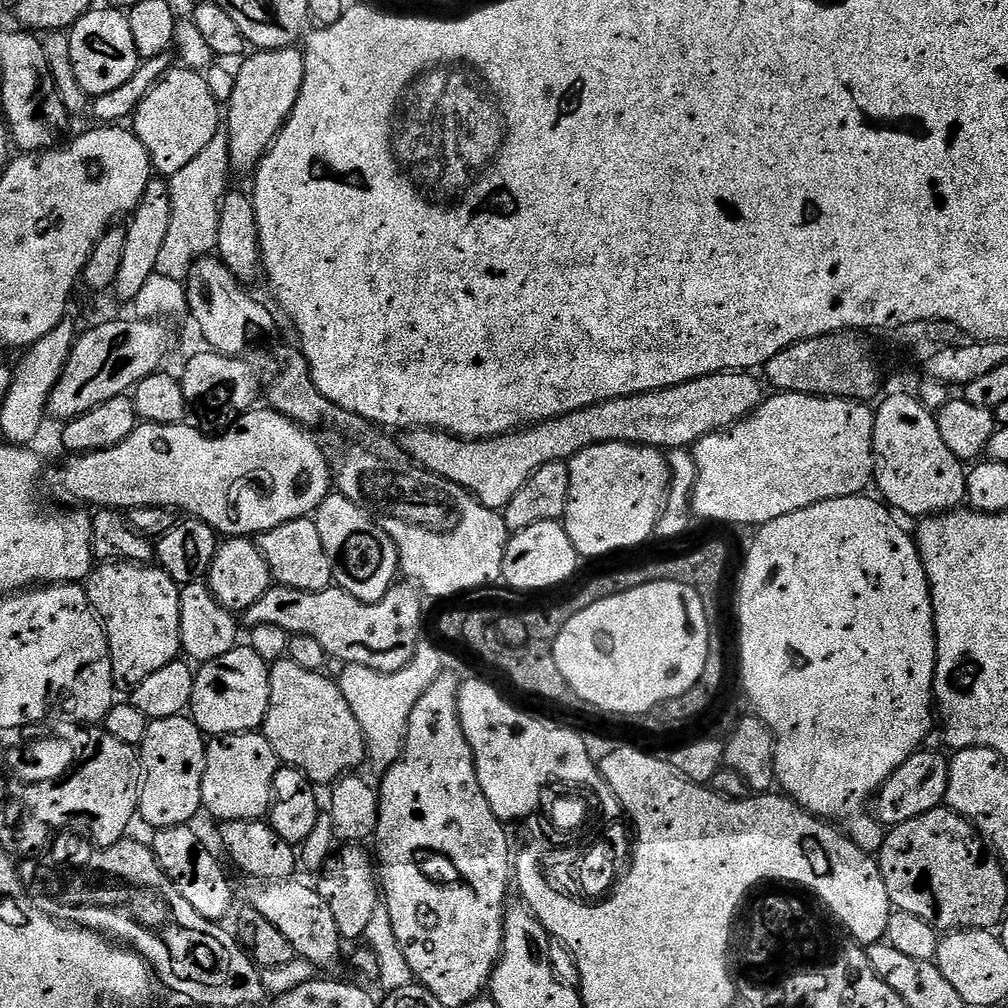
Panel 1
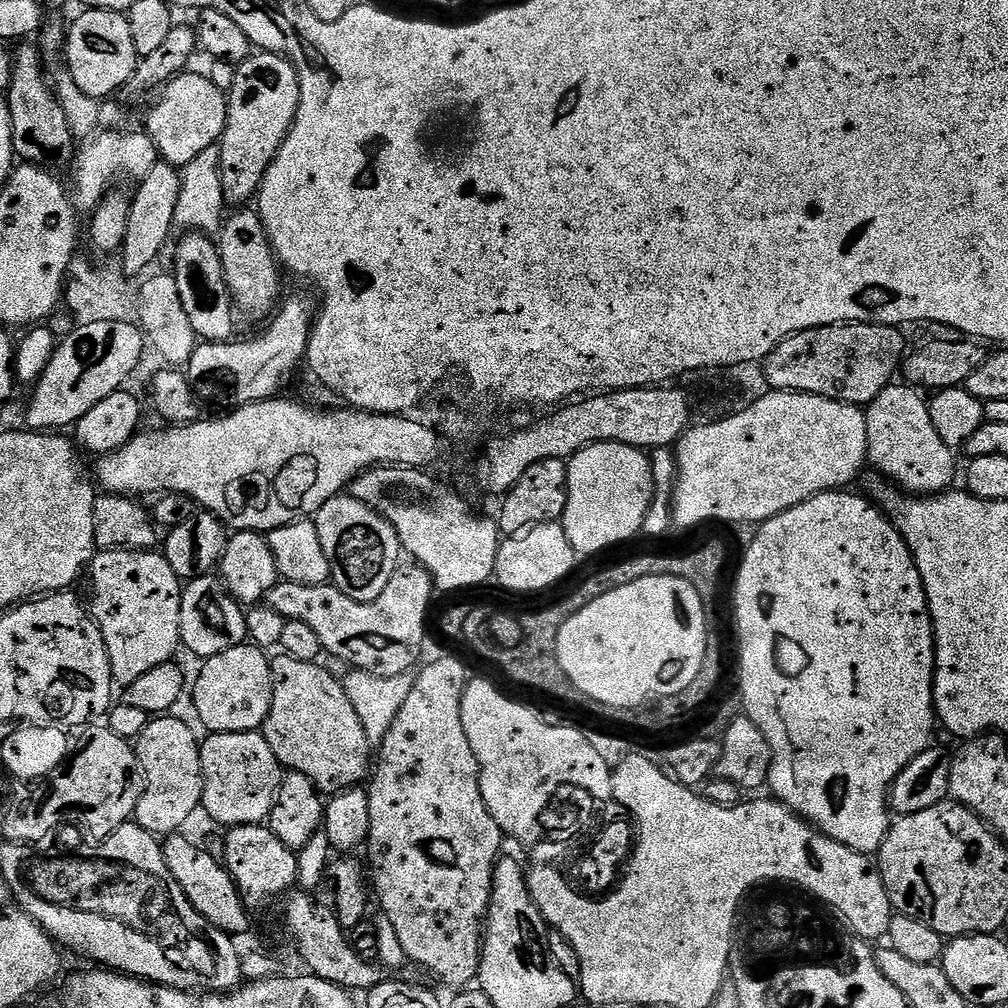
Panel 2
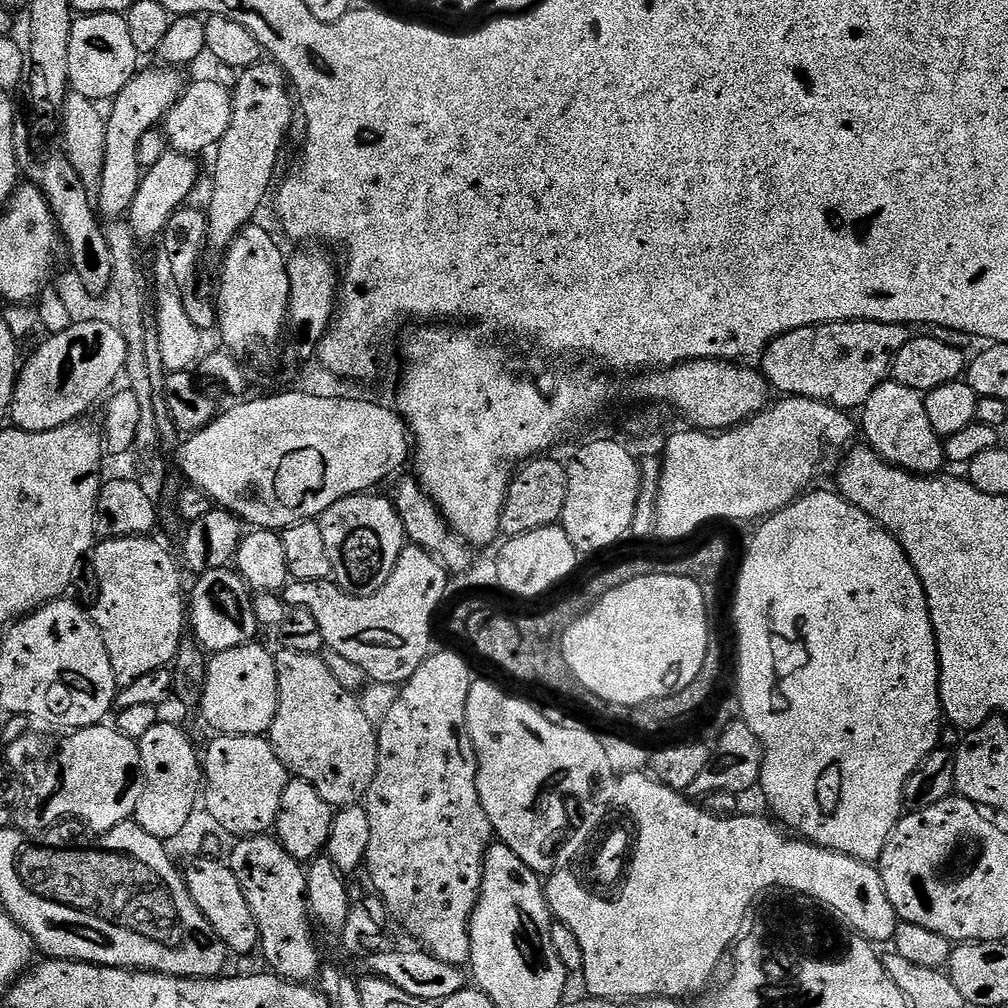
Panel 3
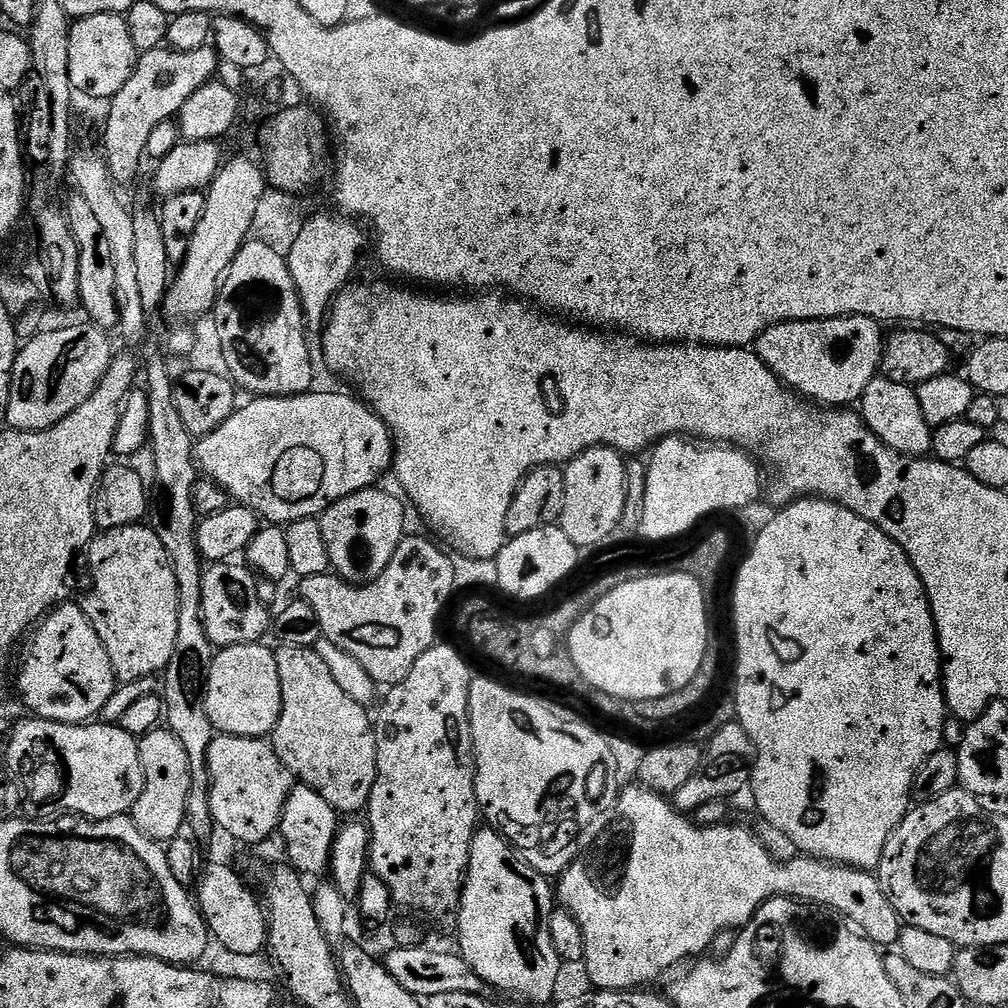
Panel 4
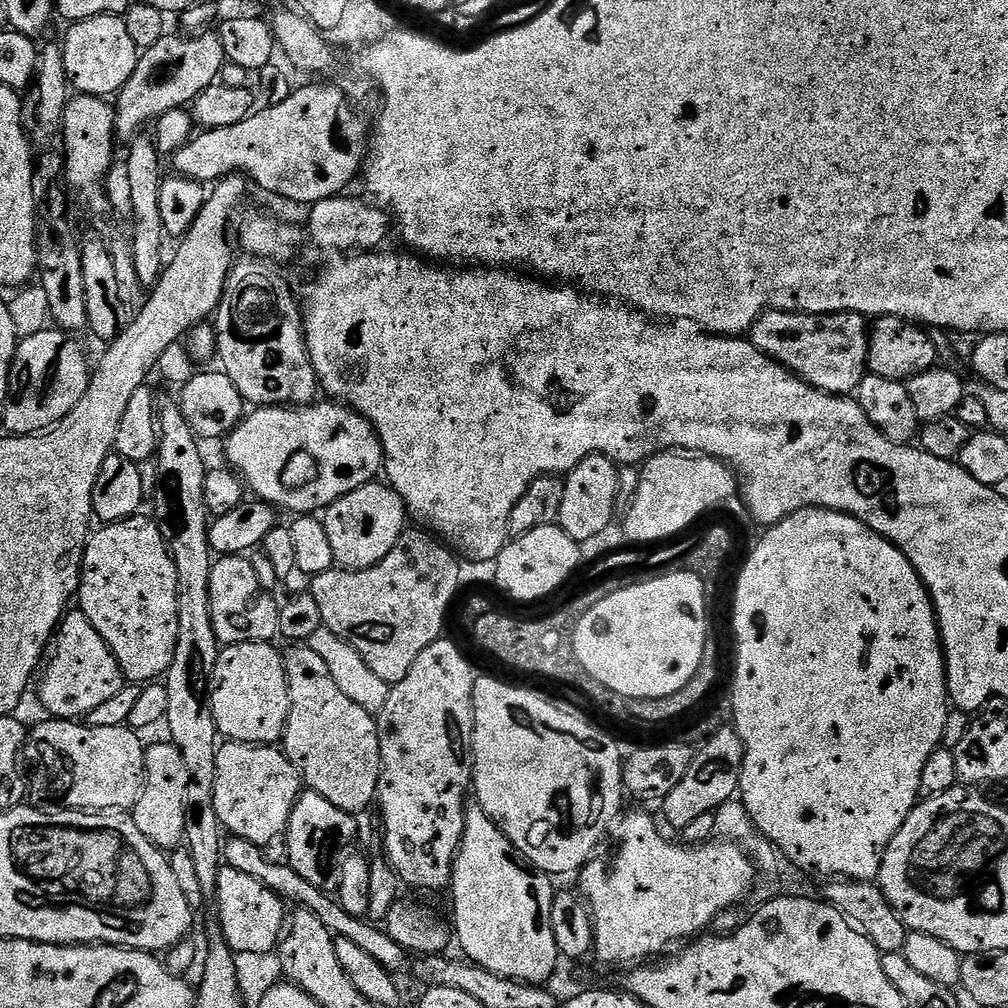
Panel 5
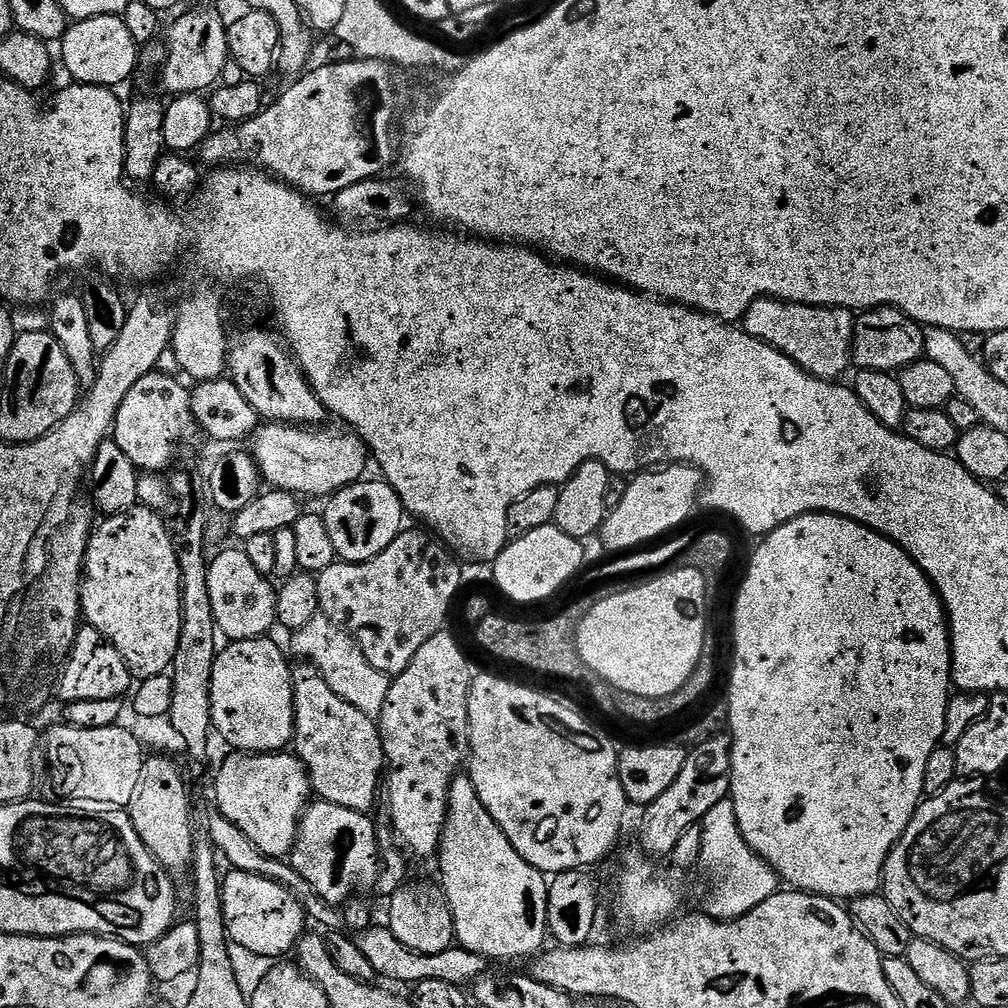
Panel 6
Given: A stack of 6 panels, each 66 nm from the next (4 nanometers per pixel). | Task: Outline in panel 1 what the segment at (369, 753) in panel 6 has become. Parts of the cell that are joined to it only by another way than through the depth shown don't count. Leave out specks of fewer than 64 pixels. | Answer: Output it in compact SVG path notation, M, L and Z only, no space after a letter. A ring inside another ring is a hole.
M287 658L275 661L268 673L270 702L262 725L262 735L270 742L277 761L281 765L305 772L316 786L331 785L341 776L351 773L355 769L352 767L359 762L360 756L362 760L365 751L364 736L354 718L354 710L350 710L346 698L342 698L339 683L335 679L327 680L324 675L323 671L311 672Z

